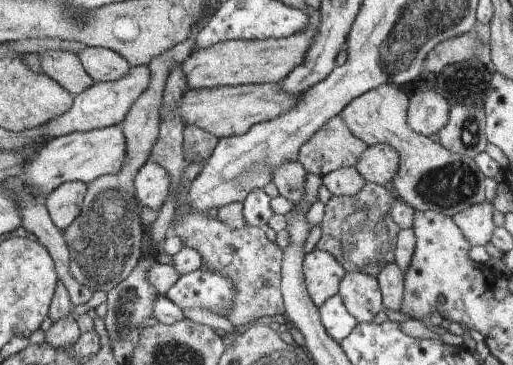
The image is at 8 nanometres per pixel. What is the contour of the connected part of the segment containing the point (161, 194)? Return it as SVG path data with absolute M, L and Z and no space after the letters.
M147 162L135 179L139 203L159 212L170 195L171 178L159 164Z

